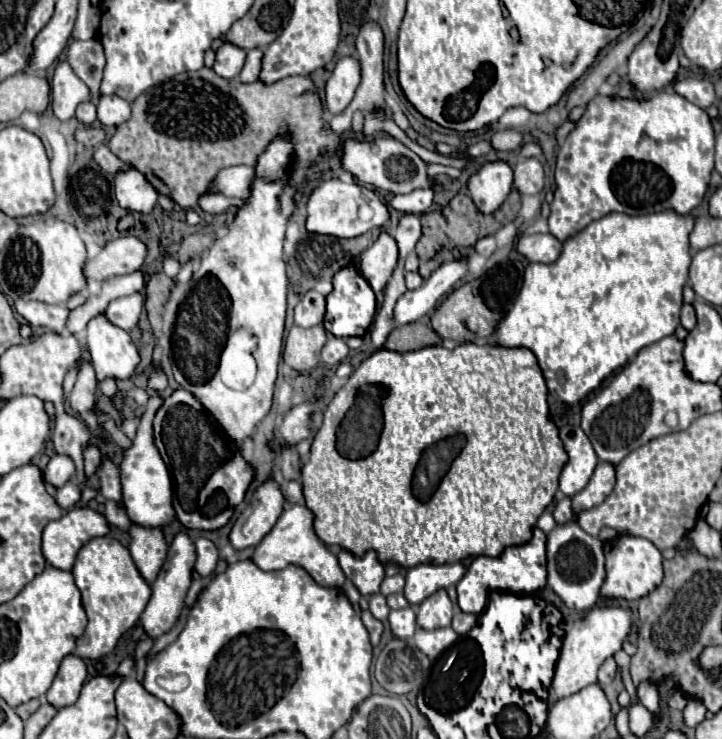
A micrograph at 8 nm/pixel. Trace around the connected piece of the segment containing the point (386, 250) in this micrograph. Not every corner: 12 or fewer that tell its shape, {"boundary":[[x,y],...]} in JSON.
{"boundary":[[389,233],[359,257],[359,271],[375,293],[383,291],[397,265]]}

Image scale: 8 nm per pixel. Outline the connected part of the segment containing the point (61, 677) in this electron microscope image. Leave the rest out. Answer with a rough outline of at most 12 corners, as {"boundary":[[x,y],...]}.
{"boundary":[[67,655],[47,701],[57,709],[73,705],[87,679],[85,661]]}

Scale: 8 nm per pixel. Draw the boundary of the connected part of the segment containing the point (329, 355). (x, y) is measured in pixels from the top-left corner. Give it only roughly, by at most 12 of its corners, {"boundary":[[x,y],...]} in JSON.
{"boundary":[[329,335],[321,361],[339,365],[349,355],[345,339]]}

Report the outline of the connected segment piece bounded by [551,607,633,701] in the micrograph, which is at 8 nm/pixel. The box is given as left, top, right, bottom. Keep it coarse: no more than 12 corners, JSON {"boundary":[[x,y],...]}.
{"boundary":[[593,607],[563,639],[553,701],[597,683],[631,611]]}

